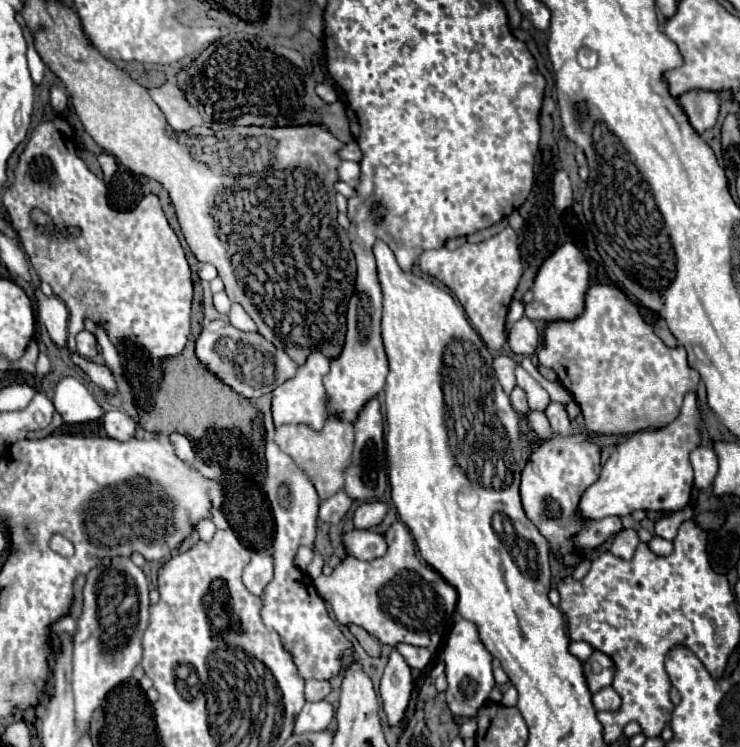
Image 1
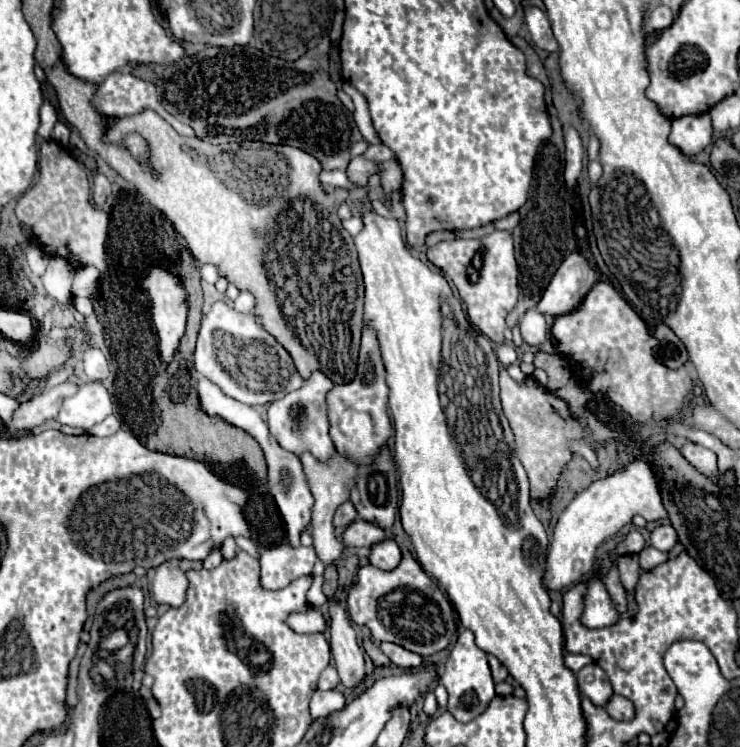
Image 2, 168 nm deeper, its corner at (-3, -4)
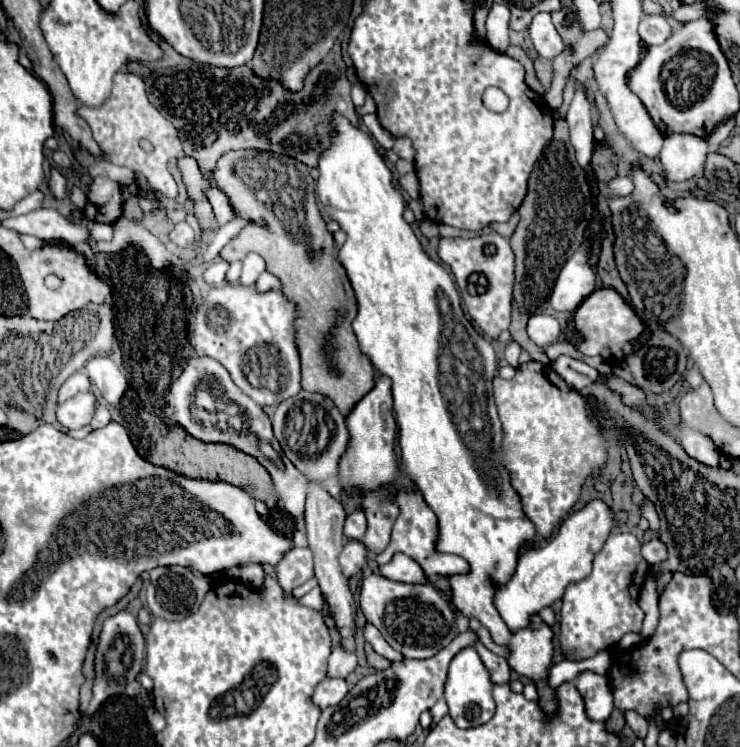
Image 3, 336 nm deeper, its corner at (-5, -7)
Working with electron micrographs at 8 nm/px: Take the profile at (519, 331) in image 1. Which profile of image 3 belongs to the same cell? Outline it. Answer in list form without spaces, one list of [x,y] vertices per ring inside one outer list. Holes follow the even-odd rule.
[[[535,314],[527,322],[527,334],[537,346],[551,346],[559,338],[559,322],[549,314]]]

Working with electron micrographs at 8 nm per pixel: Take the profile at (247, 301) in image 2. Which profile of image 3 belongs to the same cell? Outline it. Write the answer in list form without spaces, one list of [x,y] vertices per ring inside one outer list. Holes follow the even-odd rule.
[[[263,272],[259,278],[257,278],[257,282],[255,282],[255,290],[259,292],[259,294],[265,294],[265,292],[269,292],[271,288],[279,288],[281,284],[279,284],[279,280],[273,276],[273,274],[269,274],[269,272]]]

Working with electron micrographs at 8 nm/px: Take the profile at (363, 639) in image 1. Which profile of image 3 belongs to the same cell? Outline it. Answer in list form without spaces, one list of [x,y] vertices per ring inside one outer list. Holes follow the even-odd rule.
[[[365,642],[365,652],[367,652],[367,662],[369,662],[371,668],[375,668],[375,670],[385,670],[385,668],[391,666],[391,662],[385,660],[383,656],[377,656],[377,652],[373,652],[373,648],[371,648],[367,642]]]

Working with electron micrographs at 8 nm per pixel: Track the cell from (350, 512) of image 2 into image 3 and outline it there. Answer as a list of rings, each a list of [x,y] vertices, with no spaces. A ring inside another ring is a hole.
[[[355,510],[347,516],[347,520],[345,520],[345,536],[347,538],[361,540],[365,534],[365,528],[367,528],[367,520],[365,520],[365,514],[361,510]]]

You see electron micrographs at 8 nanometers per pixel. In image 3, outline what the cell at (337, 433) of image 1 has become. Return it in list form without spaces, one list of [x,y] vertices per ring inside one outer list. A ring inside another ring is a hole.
[[[309,482],[307,490],[307,506],[305,506],[305,526],[307,526],[307,538],[309,548],[315,556],[315,578],[319,580],[321,592],[325,594],[325,600],[331,610],[331,618],[335,620],[335,626],[341,636],[341,648],[345,652],[355,652],[355,600],[349,590],[349,578],[343,574],[339,564],[339,552],[343,548],[343,522],[345,522],[345,506],[341,500],[333,498],[319,482]]]

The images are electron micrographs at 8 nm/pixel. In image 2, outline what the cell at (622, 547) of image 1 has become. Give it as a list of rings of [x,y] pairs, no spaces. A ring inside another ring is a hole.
[[[627,555],[621,557],[619,561],[619,577],[621,577],[621,585],[627,591],[627,611],[631,613],[631,617],[635,617],[637,613],[637,605],[635,605],[635,585],[639,581],[639,561],[637,555]]]

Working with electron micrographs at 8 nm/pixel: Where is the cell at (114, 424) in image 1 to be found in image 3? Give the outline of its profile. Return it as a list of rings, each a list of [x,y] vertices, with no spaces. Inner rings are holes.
[[[99,404],[99,406],[97,406],[97,412],[95,412],[95,416],[93,416],[91,428],[93,428],[93,430],[97,430],[97,428],[105,428],[109,422],[111,422],[111,412],[107,410],[105,404]]]

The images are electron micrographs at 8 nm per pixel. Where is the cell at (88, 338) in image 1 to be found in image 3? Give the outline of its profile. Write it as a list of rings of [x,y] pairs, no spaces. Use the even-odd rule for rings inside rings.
[[[95,356],[85,364],[85,368],[87,368],[89,380],[101,392],[101,396],[109,404],[117,406],[117,402],[121,400],[121,396],[129,388],[127,376],[119,372],[119,368],[115,366],[115,362],[109,356]]]

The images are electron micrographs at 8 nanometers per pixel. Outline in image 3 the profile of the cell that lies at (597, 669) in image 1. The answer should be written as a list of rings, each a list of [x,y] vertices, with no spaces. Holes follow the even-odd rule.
[[[581,672],[575,680],[577,690],[585,700],[585,710],[591,720],[607,720],[613,710],[613,692],[607,676],[595,672]]]

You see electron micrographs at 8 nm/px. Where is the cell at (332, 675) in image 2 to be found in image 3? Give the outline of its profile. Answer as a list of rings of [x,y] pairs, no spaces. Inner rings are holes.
[[[339,646],[333,648],[333,652],[329,656],[329,670],[327,670],[329,678],[347,678],[355,668],[357,668],[355,654],[343,652]]]

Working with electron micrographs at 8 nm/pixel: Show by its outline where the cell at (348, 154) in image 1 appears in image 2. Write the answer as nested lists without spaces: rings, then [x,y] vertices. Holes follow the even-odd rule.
[[[369,145],[369,149],[365,151],[367,159],[375,159],[375,161],[395,161],[395,153],[387,147],[387,145]]]

